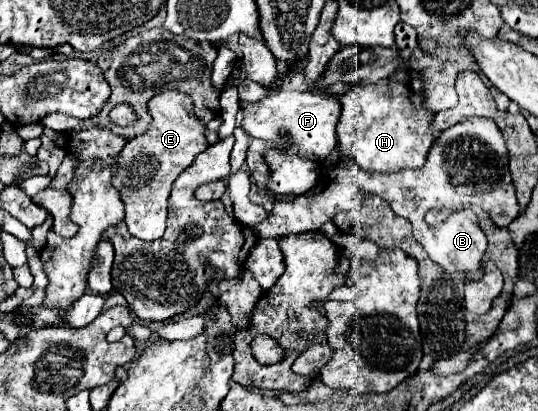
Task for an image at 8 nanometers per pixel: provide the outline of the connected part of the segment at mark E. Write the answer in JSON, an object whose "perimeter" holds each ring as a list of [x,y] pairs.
{"perimeter":[[[163,90],[155,94],[147,104],[147,112],[151,116],[147,130],[129,140],[119,154],[113,184],[121,192],[125,204],[125,224],[129,226],[129,232],[141,240],[151,242],[159,238],[159,232],[165,228],[171,184],[195,162],[197,154],[209,148],[205,140],[207,128],[191,112],[191,108],[191,98],[185,92]]]}

